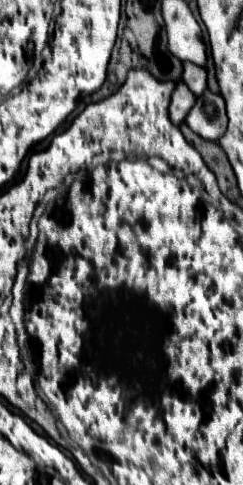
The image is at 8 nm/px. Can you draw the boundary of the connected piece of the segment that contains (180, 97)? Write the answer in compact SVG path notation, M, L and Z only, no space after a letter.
M178 81L170 103L170 119L174 121L174 125L180 125L186 121L186 115L190 113L194 103L196 103L196 95L182 81Z

